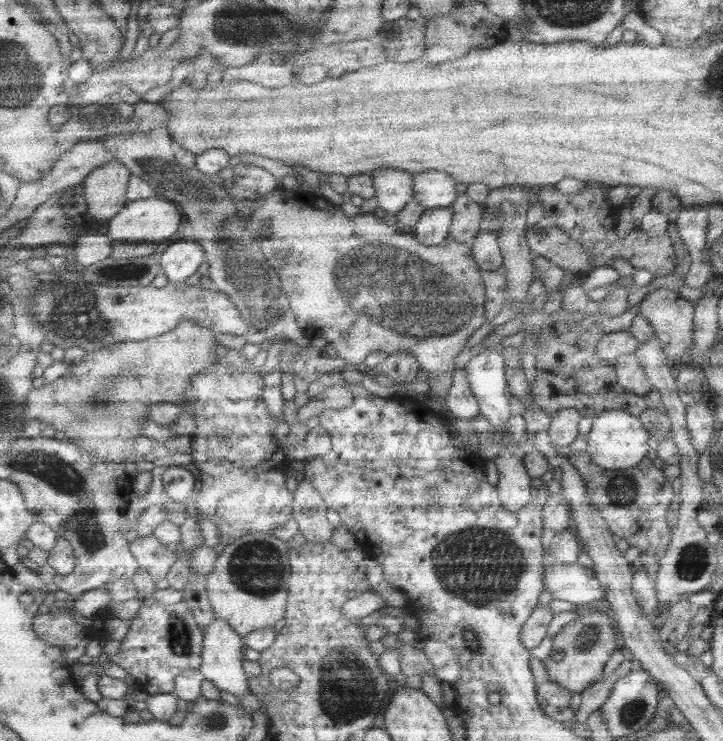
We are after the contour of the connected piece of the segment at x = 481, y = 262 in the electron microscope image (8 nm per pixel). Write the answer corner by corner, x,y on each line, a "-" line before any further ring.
485,230
477,232
471,244
471,252
473,252
473,260
477,262
477,266
481,266
483,272
495,272
505,264
501,246
497,242
497,234
493,232
485,232

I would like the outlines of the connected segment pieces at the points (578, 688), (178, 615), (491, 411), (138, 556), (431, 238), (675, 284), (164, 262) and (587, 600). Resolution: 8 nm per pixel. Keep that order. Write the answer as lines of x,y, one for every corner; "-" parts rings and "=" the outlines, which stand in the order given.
593,612
593,614
577,614
575,620
571,620
569,626
565,626
555,638
553,638
553,650
551,656
547,656
545,668
549,678
569,690
571,694
583,694
587,688
595,686
597,682
603,680
603,670
609,658
613,656
615,650
619,650
619,630
613,622
603,612
=
147,598
131,620
129,634
121,640
119,654
111,656
111,662
121,666
135,678
135,688
149,696
175,694
177,678
183,670
199,670
203,666
205,632
199,628
193,612
185,602
175,606
159,606
=
501,344
493,346
491,350
481,352
479,356
475,356
471,360
471,364
465,368
467,370
467,382
471,382
471,390
475,392
479,406
481,406
481,416
491,420
491,424
497,428
497,432
503,432
503,436
507,434
503,430
503,424
509,422
515,414
513,404
511,404
511,394
509,394
509,378
507,378
507,360
503,360
503,348
=
149,534
147,538
135,540
133,544
129,544
129,550
133,552
137,564
141,564
141,568
145,568
149,572
149,578
153,582
167,580
169,572
173,570
173,566
179,560
179,552
165,548
155,538
155,534
=
451,208
429,210
419,220
419,226
413,234
415,238
419,238
419,242
427,246
441,246
447,238
451,238
453,222
455,222
455,212
=
673,218
669,220
669,226
667,226
667,232
665,232
665,234
671,238
671,244
675,246
675,256
677,256
675,272
673,272
673,274
667,274
667,276
663,276
663,278
655,278
655,282
651,282
651,284
647,284
647,286
643,286
643,288
631,288
631,290
627,292
627,310
633,308
633,306
637,306
637,304
645,298
645,294
647,294
651,288
665,288
665,290
671,290
671,292
677,294
679,288
685,286
685,284
683,284
683,278
685,278
687,270
691,268
691,258
689,258
687,250
683,248
683,240
681,240
679,234
677,234
677,226
675,226
=
177,240
161,254
161,266
171,284
185,284
207,260
205,246
195,240
=
545,550
547,562
547,592
553,600
567,600
577,608
585,608
589,604
607,600
603,584
597,580
591,568
579,564
559,564
551,558
551,552

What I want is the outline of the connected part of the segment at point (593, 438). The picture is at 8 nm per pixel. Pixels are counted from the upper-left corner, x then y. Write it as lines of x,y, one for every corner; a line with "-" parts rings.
609,410
595,420
593,430
589,434
587,454
593,458
597,466
605,470
627,470
627,468
637,466
647,454
649,448
645,442
647,442
647,432
645,428
641,428
637,416
631,416
621,410

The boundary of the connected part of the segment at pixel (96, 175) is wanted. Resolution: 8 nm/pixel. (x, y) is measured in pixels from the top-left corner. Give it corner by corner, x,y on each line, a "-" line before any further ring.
109,162
99,170
93,170
83,186
83,206
87,218
111,222
131,200
127,200
127,190
131,186
133,172
121,162

